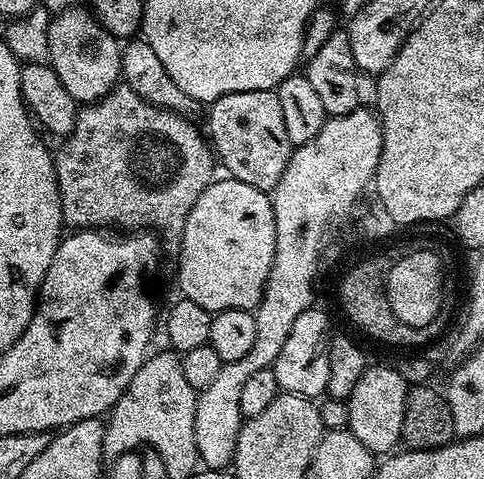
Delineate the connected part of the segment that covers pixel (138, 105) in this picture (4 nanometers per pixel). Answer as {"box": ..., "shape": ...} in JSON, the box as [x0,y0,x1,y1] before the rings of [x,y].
{"box":[53,86,216,245],"shape":[[[116,86],[104,98],[94,101],[93,104],[79,107],[76,126],[70,131],[69,136],[65,137],[65,139],[59,143],[62,145],[59,146],[58,152],[56,148],[56,151],[53,153],[56,182],[60,190],[63,225],[70,230],[106,230],[111,226],[117,226],[122,230],[153,229],[159,237],[162,235],[168,243],[177,245],[182,239],[184,222],[188,218],[188,214],[192,210],[196,198],[200,198],[202,191],[211,184],[216,176],[216,173],[214,173],[214,164],[216,168],[215,153],[212,151],[203,129],[201,127],[199,128],[200,129],[190,121],[190,118],[183,115],[183,113],[170,112],[166,108],[158,108],[154,104],[144,102],[144,98],[140,98],[140,94],[136,94],[136,90],[125,86]]]}

